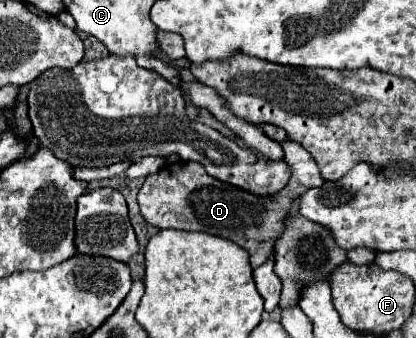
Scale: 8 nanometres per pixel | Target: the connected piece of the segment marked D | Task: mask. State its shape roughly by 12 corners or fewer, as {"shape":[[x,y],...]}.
{"shape":[[294,140],[276,194],[258,196],[198,162],[166,164],[138,192],[156,228],[196,230],[276,252],[294,198],[324,182]]}

